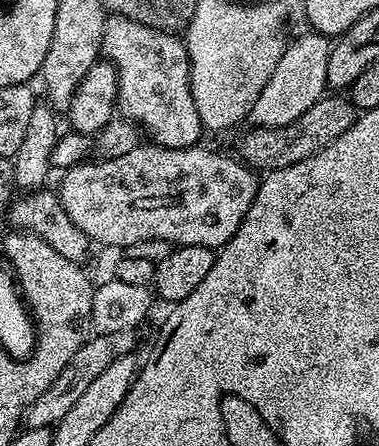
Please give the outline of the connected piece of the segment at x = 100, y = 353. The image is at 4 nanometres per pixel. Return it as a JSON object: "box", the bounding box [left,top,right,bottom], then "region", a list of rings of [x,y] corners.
{"box":[25,331,136,428],"region":[[[129,331],[105,333],[104,335],[92,334],[81,345],[81,349],[77,349],[77,353],[73,353],[69,365],[65,365],[65,369],[61,369],[57,381],[53,381],[53,385],[49,385],[49,389],[45,389],[45,393],[41,393],[41,397],[37,397],[37,401],[33,401],[33,405],[27,410],[25,416],[26,426],[28,428],[54,428],[55,424],[61,421],[61,417],[65,417],[65,413],[69,413],[69,409],[73,409],[73,404],[85,394],[85,389],[89,389],[90,383],[102,371],[109,369],[109,365],[113,365],[113,361],[117,361],[117,357],[125,357],[136,350],[134,348],[135,337]]]}

